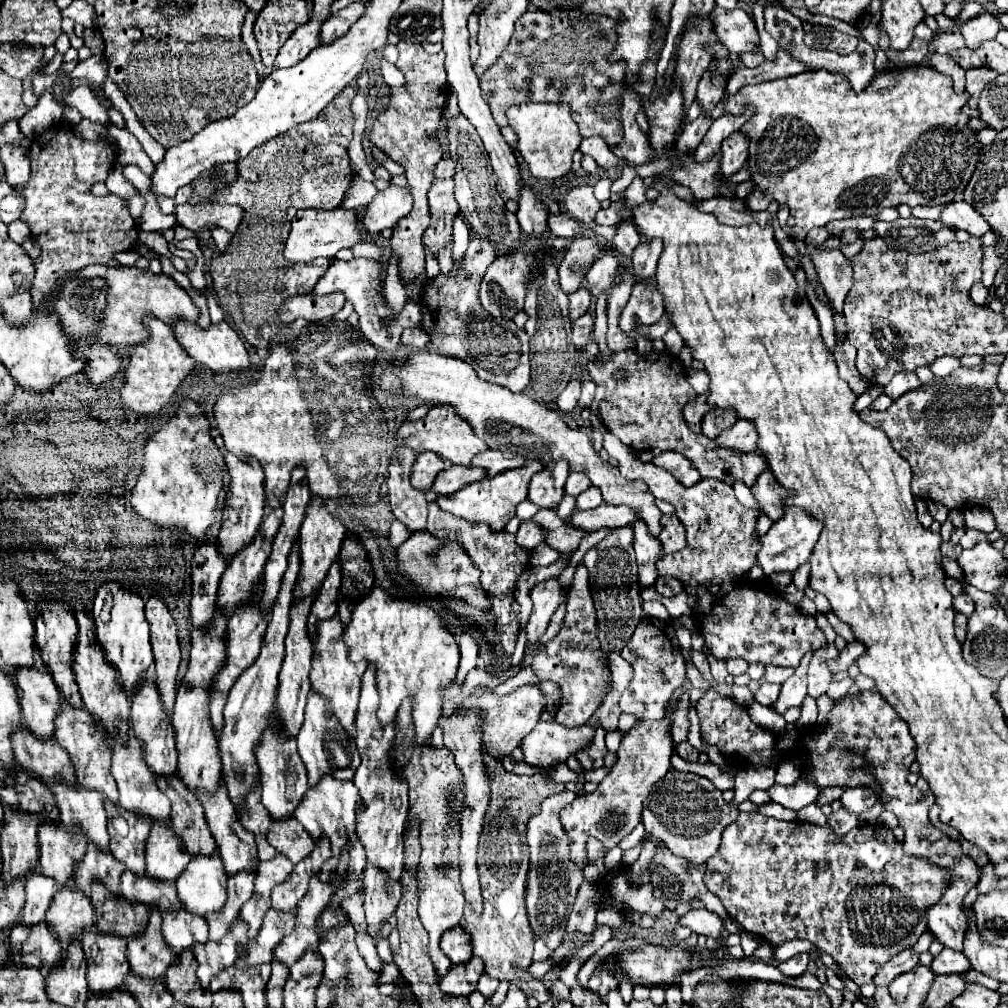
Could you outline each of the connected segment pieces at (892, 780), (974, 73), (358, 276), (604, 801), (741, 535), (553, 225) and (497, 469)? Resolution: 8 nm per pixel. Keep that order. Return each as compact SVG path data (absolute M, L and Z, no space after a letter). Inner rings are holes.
M873 691L855 699L843 697L835 701L835 707L829 713L829 723L823 727L823 731L805 731L799 735L797 755L807 761L805 773L819 787L851 785L879 789L879 799L887 803L887 809L897 815L899 825L905 829L905 853L927 857L931 863L951 869L953 883L943 893L939 903L927 909L927 927L943 947L963 951L967 917L961 911L961 905L969 889L979 881L979 867L961 851L957 841L947 837L929 821L929 809L935 803L933 793L923 793L917 789L917 785L907 781L907 775L911 773L909 765L915 761L915 747L917 745L909 735L905 721L877 691Z
M981 67L981 69L969 69L967 71L967 87L965 87L965 91L971 95L969 97L969 107L971 109L977 109L977 97L979 97L979 93L995 77L997 77L997 73L993 69L985 69L985 67Z
M363 257L361 259L351 259L351 261L333 259L331 265L327 267L325 277L319 279L319 283L313 287L311 295L327 295L327 293L341 291L345 295L345 299L353 305L355 313L359 315L359 331L363 333L363 337L367 337L367 341L371 341L375 347L389 351L389 349L397 347L403 329L409 329L409 327L413 329L413 327L421 325L421 307L415 301L407 301L401 317L397 317L393 325L381 327L381 319L391 315L391 309L383 299L377 297L379 275L381 275L381 269L379 269L377 261L373 261L373 259L363 259Z
M667 713L663 719L659 721L647 721L647 719L637 719L637 723L633 725L633 729L623 737L621 747L617 751L617 763L609 769L607 777L597 785L597 791L593 793L585 793L583 797L579 797L577 801L569 803L563 811L561 811L561 823L565 827L565 831L571 837L571 859L583 863L585 859L585 841L587 837L597 837L603 845L605 851L613 849L619 845L619 841L629 835L641 821L641 809L643 809L643 801L647 799L653 783L657 783L659 779L663 779L669 771L669 759L673 755L673 739L671 739L671 715Z
M609 431L605 433L603 447L619 461L619 471L625 479L645 481L653 497L671 503L675 515L685 525L687 547L659 559L657 569L663 577L681 579L687 585L685 591L699 597L695 607L699 629L705 637L705 645L717 659L741 657L747 663L797 667L807 651L827 645L825 633L817 627L813 615L801 613L799 607L787 603L783 595L771 595L744 582L742 576L756 564L761 547L759 538L753 533L759 513L743 507L735 499L731 485L717 479L703 479L693 487L685 487L673 479L671 473L665 473L665 469L657 469L653 463L641 463L635 453Z
M549 213L549 229L553 235L559 237L577 237L583 233L583 227L579 221L569 217L567 213Z
M487 449L487 451L479 453L477 457L473 457L473 467L483 467L489 473L489 477L503 473L509 467L521 467L521 465L525 465L525 459L513 451Z

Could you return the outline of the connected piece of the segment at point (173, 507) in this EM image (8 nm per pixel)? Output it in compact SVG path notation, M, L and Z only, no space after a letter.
M195 401L181 403L177 415L163 425L145 443L143 473L133 489L131 505L143 519L169 531L179 531L195 539L203 539L217 519L219 493L227 487L225 461L221 449L209 435L209 421L203 417Z

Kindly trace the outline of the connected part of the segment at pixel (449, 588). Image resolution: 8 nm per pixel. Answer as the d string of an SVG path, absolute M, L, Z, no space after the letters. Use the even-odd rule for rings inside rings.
M415 531L403 545L399 545L399 549L395 551L395 563L397 563L397 571L399 575L413 583L415 587L419 587L423 593L427 595L439 595L439 597L455 597L455 599L465 599L469 603L479 603L479 609L487 611L489 609L489 601L481 589L479 583L479 569L473 565L473 561L469 559L469 555L457 545L457 543L443 543L439 539L435 539L429 531ZM439 549L437 557L431 559L429 551Z

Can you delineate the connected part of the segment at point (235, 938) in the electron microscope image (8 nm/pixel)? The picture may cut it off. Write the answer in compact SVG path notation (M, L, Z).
M237 921L231 929L233 931L227 933L221 941L207 941L205 945L197 945L193 949L199 963L197 977L205 989L209 989L209 981L213 975L217 975L217 971L223 971L235 965L239 959L247 957L247 927L243 921Z

